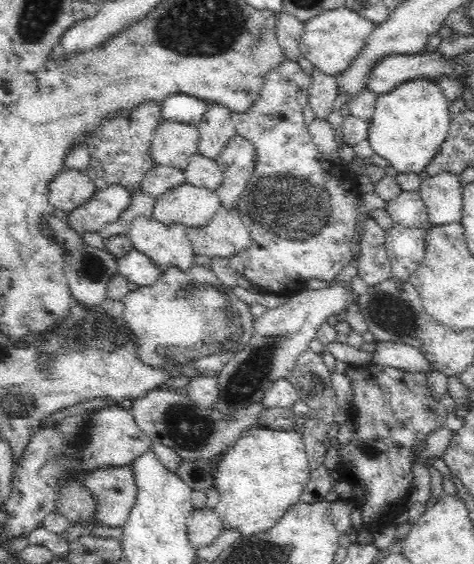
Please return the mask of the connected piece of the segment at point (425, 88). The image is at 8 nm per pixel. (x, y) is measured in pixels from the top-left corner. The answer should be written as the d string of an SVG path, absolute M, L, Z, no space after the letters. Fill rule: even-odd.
M416 79L398 85L389 93L377 95L376 108L368 126L368 141L373 151L389 161L389 166L397 173L419 174L426 170L426 166L442 148L449 130L449 100L445 98L440 86L428 79Z

